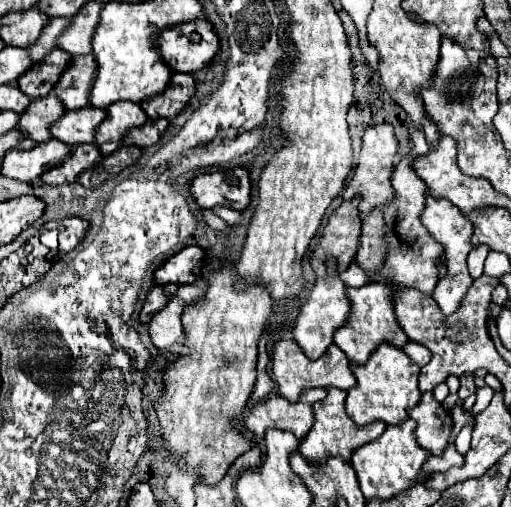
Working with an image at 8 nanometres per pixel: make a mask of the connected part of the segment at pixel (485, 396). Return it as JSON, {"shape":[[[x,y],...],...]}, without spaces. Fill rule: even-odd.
{"shape":[[[489,386],[477,387],[476,389],[476,402],[470,410],[463,407],[463,401],[458,400],[457,404],[468,414],[477,415],[482,412],[491,402],[494,391]]]}

